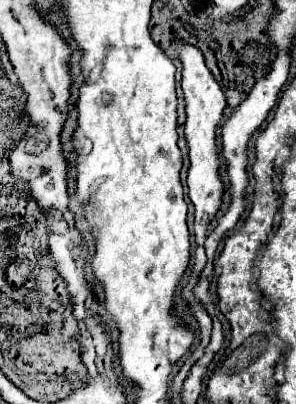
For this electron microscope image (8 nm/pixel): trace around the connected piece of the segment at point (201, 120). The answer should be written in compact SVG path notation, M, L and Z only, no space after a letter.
M180 44L180 52L178 58L184 64L184 72L182 72L182 88L184 88L184 96L186 96L186 142L190 148L190 168L188 168L188 188L190 188L190 200L196 208L196 220L194 220L194 230L196 230L196 266L194 266L194 276L190 280L190 284L194 284L194 280L198 280L198 274L202 270L202 262L206 260L206 252L204 252L204 240L206 240L206 230L210 220L218 214L220 206L222 206L222 194L224 194L224 184L220 180L220 154L218 154L218 144L216 144L216 130L218 124L222 120L224 108L226 108L226 96L220 90L218 82L214 80L214 76L210 74L210 70L204 64L204 56L200 54L198 48L188 46L188 44Z

